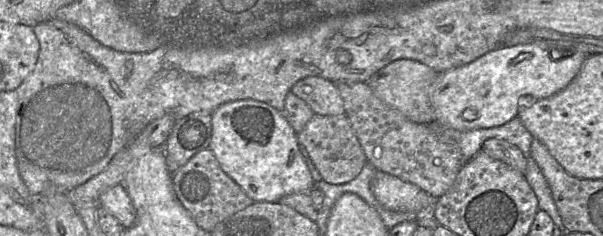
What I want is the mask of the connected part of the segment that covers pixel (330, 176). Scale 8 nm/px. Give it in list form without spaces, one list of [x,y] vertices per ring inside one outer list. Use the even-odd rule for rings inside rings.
[[[314,114],[304,129],[297,134],[297,139],[309,154],[322,180],[329,184],[340,185],[352,181],[359,175],[367,162],[358,139],[345,115],[321,116]]]

